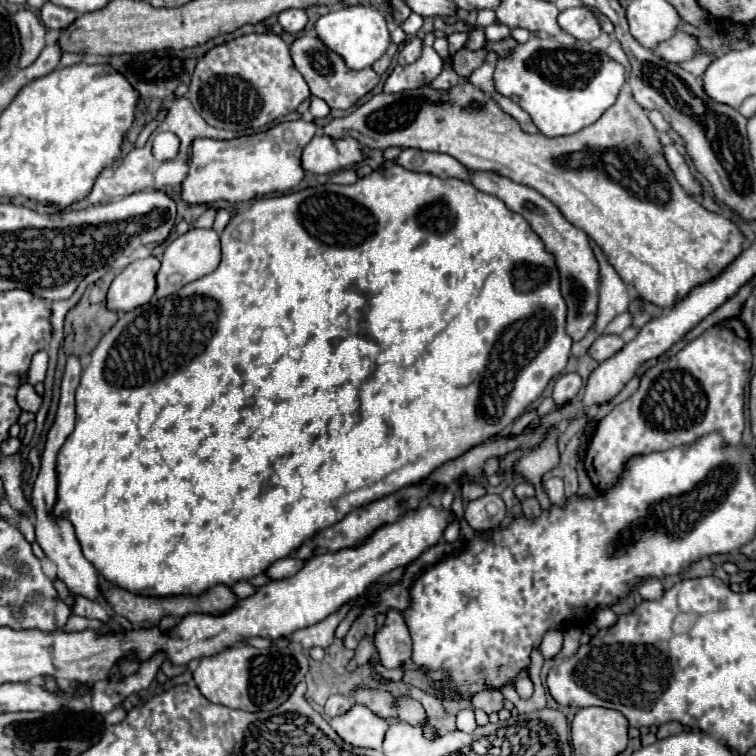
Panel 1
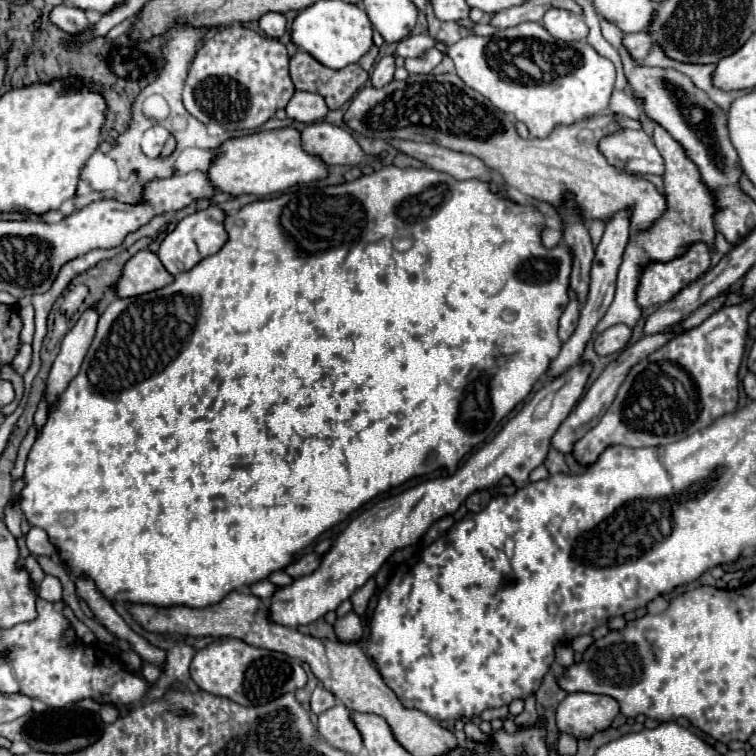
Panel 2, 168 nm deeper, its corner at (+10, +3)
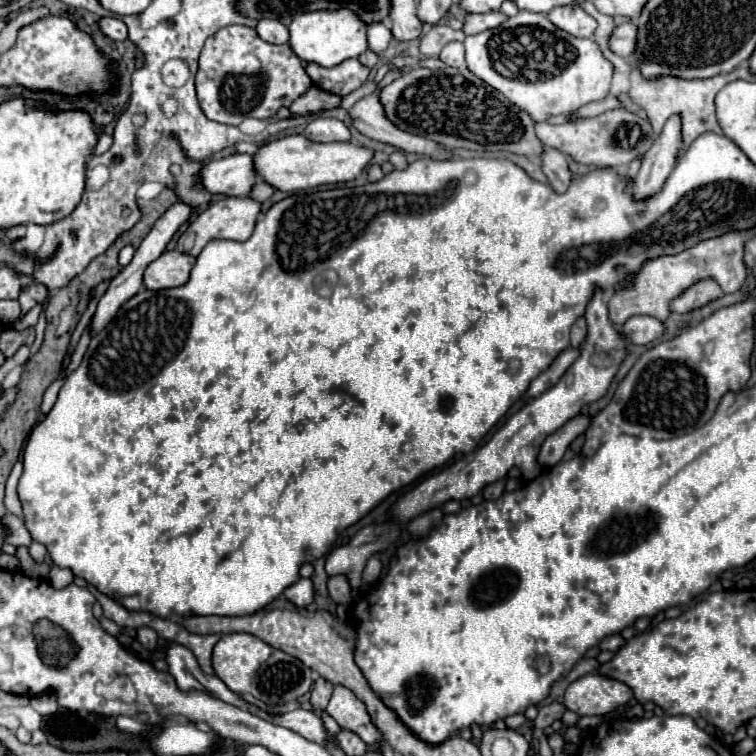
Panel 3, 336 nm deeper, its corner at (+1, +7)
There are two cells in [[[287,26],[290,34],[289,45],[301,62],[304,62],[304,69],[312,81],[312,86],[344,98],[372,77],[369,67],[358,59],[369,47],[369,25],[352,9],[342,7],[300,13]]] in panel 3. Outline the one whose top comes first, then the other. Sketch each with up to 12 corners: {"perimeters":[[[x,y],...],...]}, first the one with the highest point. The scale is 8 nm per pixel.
{"perimeters":[[[347,7],[300,13],[287,26],[304,64],[336,67],[369,47]],[[358,58],[330,68],[307,63],[312,86],[343,98],[372,71]]]}

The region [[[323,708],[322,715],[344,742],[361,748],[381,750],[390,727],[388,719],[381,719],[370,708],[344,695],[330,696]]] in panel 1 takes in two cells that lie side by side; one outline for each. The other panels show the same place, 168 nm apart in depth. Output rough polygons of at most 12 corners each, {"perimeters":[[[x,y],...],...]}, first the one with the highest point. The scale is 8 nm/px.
{"perimeters":[[[351,697],[328,698],[322,715],[329,720],[346,714],[355,701]],[[357,703],[328,721],[344,742],[381,750],[390,727]]]}

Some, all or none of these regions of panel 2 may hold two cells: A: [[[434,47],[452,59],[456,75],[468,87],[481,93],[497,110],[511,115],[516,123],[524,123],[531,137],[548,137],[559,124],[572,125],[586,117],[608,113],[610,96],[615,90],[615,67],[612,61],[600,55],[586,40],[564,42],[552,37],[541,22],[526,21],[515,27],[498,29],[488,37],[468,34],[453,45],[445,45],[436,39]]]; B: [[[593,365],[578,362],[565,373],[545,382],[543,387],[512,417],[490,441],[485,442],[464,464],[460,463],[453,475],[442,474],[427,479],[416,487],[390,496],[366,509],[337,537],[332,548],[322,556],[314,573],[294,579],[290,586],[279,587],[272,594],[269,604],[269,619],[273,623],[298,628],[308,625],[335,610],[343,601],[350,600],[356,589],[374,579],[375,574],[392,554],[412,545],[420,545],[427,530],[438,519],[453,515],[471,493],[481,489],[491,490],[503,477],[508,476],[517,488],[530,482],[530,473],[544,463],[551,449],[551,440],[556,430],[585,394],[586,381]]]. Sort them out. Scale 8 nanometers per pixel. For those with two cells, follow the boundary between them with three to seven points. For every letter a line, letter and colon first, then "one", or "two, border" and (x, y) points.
A: one
B: one

